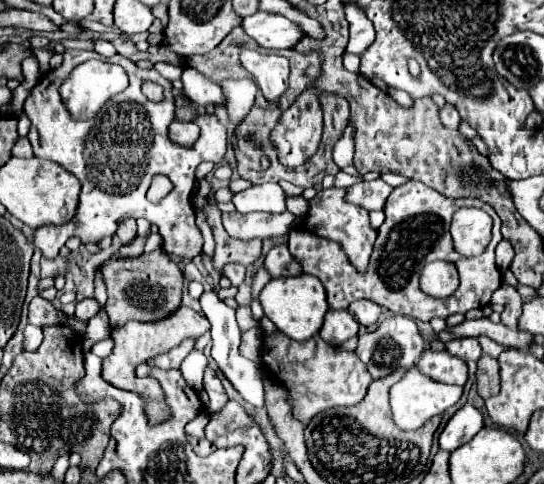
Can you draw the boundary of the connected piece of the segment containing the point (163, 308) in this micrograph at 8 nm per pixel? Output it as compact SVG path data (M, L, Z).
M155 250L137 258L113 258L103 266L103 276L107 284L107 316L109 326L119 330L129 320L137 322L157 322L171 316L181 306L183 290L183 272L179 266L163 252Z

